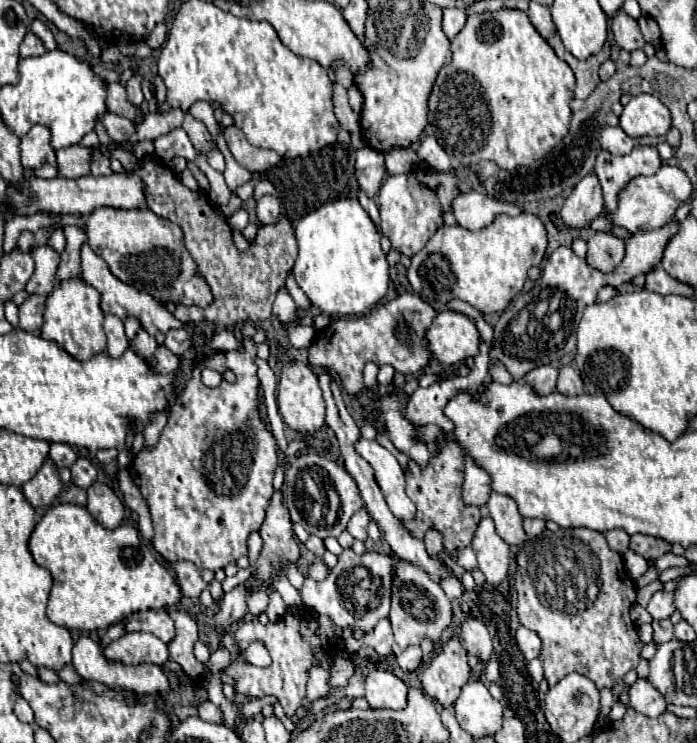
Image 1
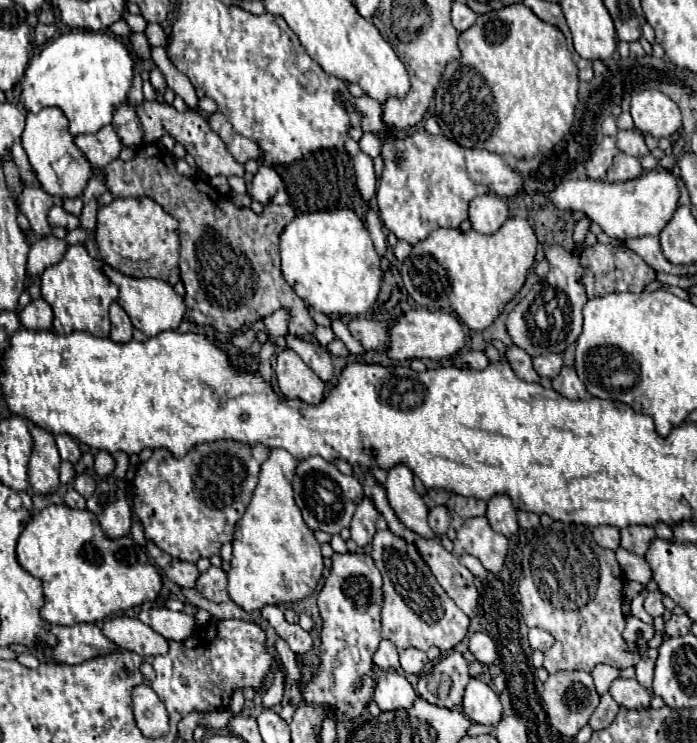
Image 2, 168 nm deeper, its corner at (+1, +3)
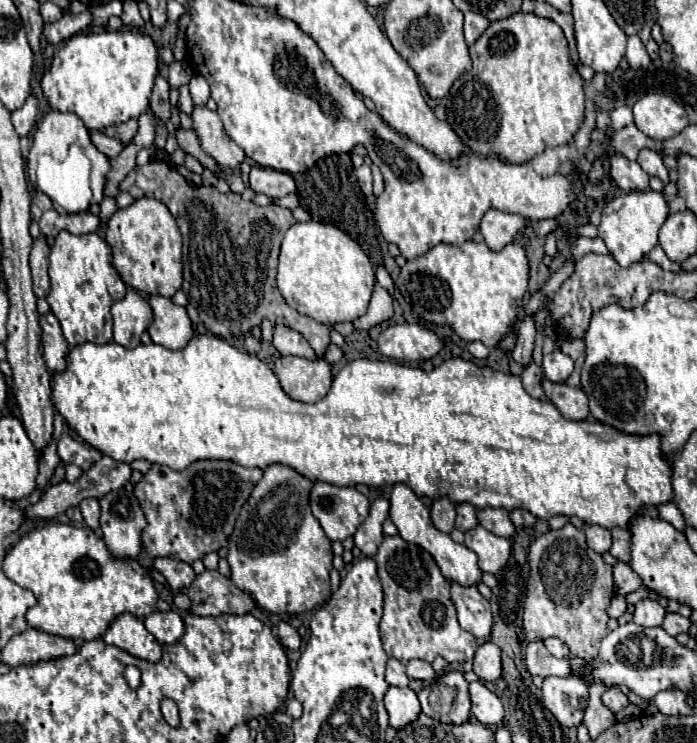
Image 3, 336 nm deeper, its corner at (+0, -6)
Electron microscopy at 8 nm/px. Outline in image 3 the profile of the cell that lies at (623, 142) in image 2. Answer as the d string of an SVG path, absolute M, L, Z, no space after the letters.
M645 148L645 150L641 150L641 156L639 156L637 162L641 164L641 168L643 168L649 176L657 176L657 178L661 178L661 182L665 182L665 184L669 182L669 170L667 170L667 166L663 164L663 158L661 158L659 152L653 152L653 150Z

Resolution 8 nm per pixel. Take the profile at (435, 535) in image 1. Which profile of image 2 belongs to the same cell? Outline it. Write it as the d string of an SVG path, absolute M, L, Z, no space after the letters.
M434 507L428 515L428 525L436 537L444 537L450 527L450 511L446 507Z

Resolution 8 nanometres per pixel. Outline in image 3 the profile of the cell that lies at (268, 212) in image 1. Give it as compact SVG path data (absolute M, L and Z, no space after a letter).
M253 166L249 174L249 186L257 194L267 194L271 198L281 198L287 194L293 194L297 190L295 180L287 172L279 172L273 168Z

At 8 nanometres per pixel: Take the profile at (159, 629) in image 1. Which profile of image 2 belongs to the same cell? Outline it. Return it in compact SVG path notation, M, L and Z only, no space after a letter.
M144 607L138 619L150 625L168 641L184 641L192 635L196 627L192 615L170 611L170 609L156 609L156 607Z

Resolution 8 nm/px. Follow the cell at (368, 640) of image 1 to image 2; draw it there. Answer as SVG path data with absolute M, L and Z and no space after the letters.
M382 639L376 653L374 653L374 663L380 667L380 669L396 669L400 663L398 663L398 649L396 645L390 641L390 639Z

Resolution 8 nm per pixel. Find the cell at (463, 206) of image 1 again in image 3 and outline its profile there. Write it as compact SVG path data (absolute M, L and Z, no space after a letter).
M489 210L485 212L481 220L481 234L485 238L485 244L499 252L503 246L511 244L519 232L527 228L527 218L521 214L507 214L501 210Z

